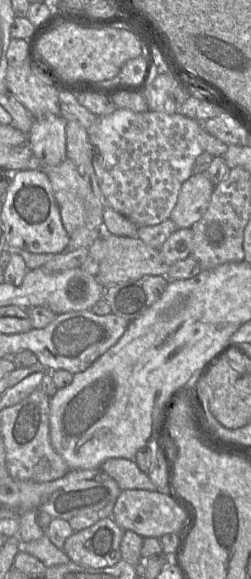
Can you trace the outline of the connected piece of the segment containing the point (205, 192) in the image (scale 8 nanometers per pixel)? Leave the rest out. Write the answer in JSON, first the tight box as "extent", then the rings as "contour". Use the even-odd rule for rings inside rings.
{"extent":[170,174,214,229],"contour":[[[192,174],[181,186],[170,219],[178,229],[192,228],[204,215],[214,185],[205,174]]]}

